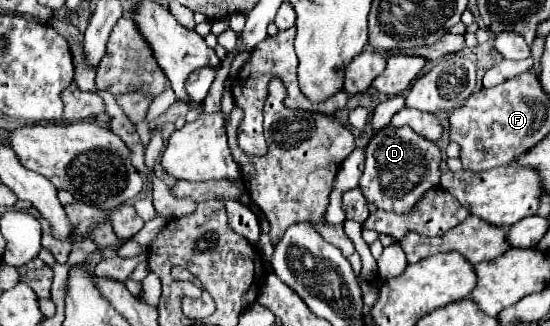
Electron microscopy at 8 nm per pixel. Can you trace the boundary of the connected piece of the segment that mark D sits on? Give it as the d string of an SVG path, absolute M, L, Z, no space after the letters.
M384 127L368 143L366 165L358 183L368 203L394 213L410 213L424 193L440 183L442 155L436 143L426 141L410 127Z

